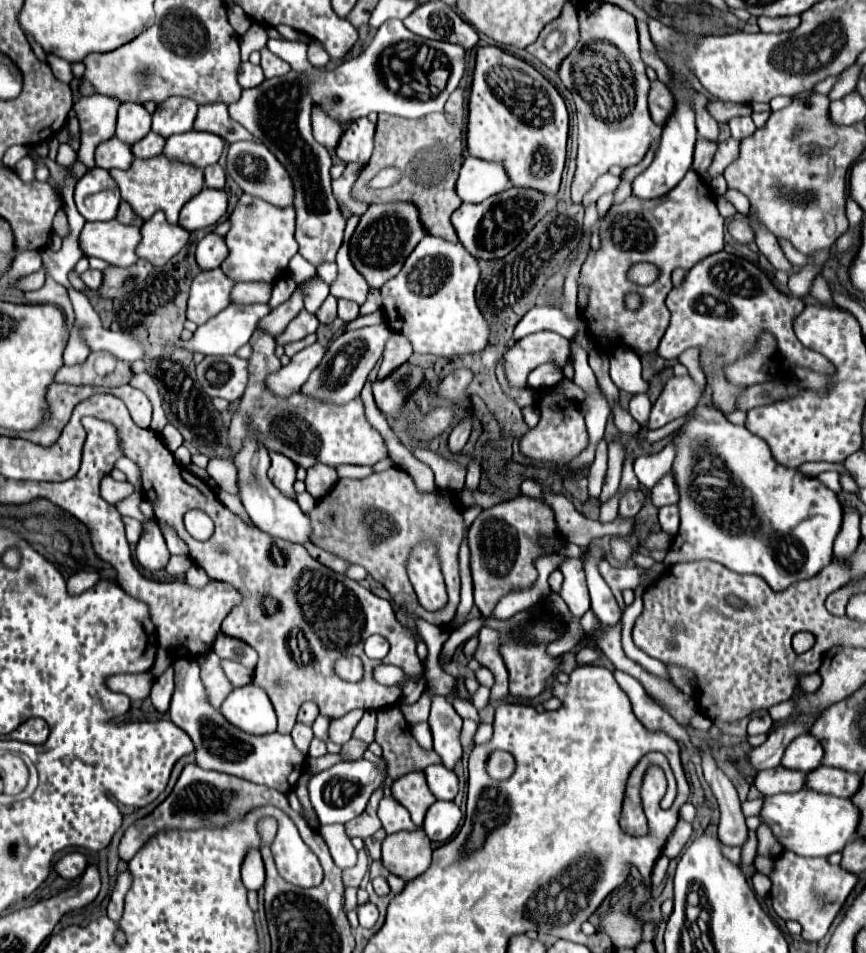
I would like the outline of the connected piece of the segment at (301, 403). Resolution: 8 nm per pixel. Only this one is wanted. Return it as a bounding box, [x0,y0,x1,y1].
[228,329,389,469]

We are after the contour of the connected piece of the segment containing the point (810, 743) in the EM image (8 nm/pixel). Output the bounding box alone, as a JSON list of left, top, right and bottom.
[781,735,825,773]

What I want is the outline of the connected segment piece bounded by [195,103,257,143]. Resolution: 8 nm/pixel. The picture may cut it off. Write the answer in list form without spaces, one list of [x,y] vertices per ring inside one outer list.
[[[209,103],[201,105],[195,121],[197,131],[209,131],[227,139],[227,143],[235,141],[257,141],[251,133],[247,133],[237,121],[233,121],[227,113],[225,103]]]

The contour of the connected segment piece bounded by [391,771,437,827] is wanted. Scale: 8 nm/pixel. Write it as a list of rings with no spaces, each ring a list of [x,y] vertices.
[[[413,771],[413,773],[399,777],[391,785],[391,793],[403,807],[407,807],[407,811],[411,813],[411,821],[417,827],[423,825],[423,817],[427,809],[437,801],[427,787],[423,771]]]

